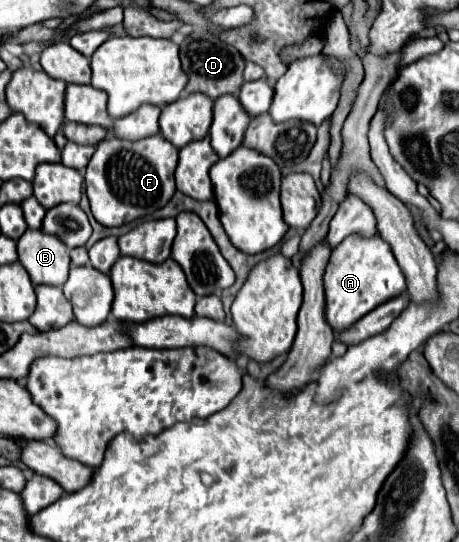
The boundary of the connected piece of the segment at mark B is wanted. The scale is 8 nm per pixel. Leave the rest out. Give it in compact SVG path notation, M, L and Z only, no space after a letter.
M26 230L18 240L18 260L30 274L32 284L62 286L68 280L68 246L42 230Z

